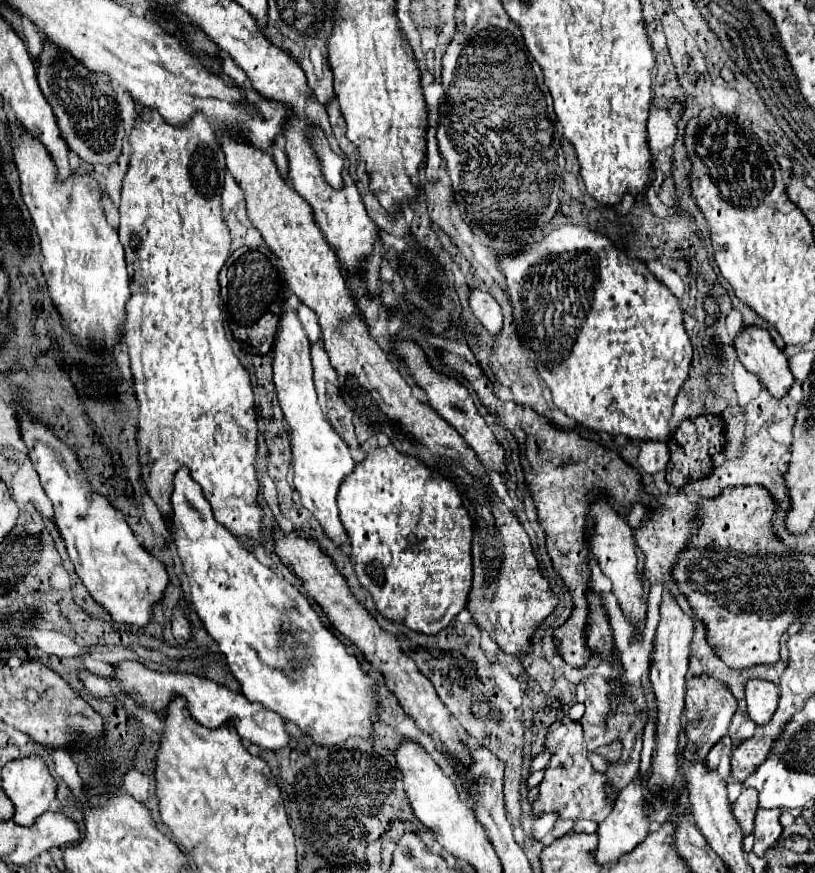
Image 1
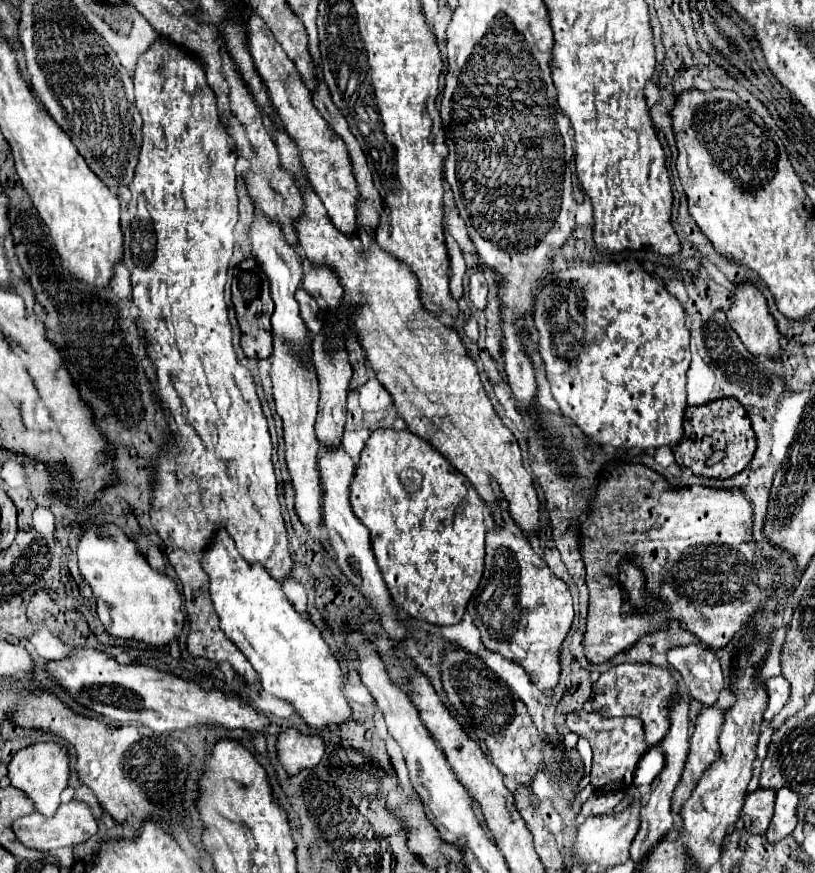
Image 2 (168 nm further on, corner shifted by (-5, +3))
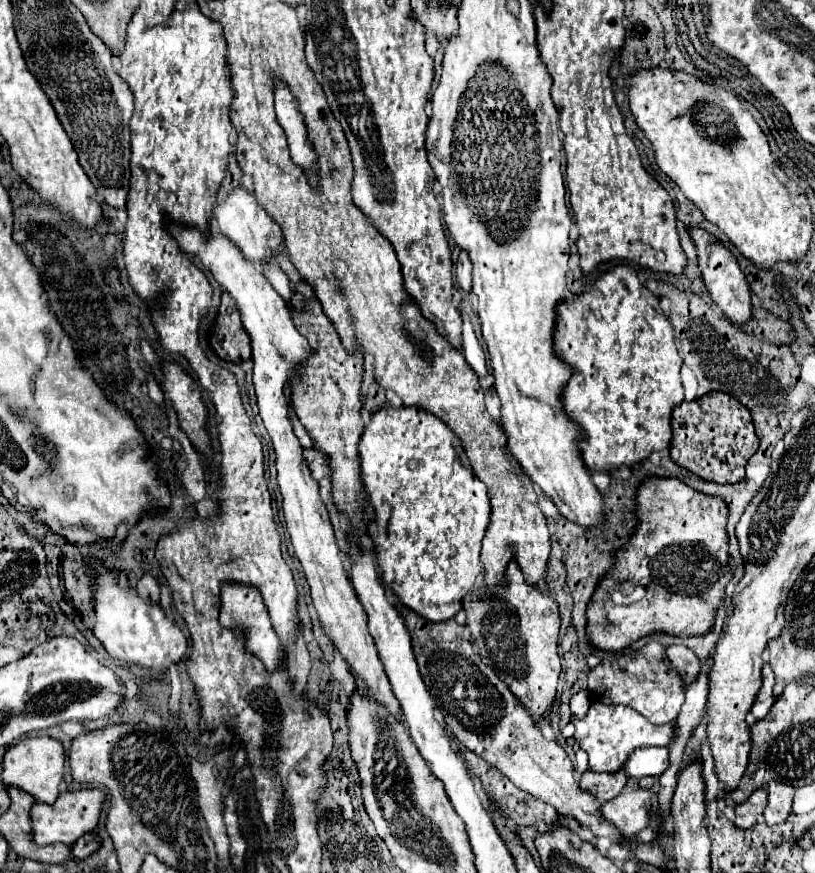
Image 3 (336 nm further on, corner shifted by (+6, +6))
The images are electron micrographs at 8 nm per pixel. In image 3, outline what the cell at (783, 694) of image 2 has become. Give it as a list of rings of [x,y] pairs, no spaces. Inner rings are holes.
[[[765,664],[763,666],[763,684],[761,684],[761,690],[751,706],[751,714],[759,720],[759,718],[765,718],[775,702],[775,696],[773,696],[773,686],[775,686],[775,676],[773,676],[773,670]]]

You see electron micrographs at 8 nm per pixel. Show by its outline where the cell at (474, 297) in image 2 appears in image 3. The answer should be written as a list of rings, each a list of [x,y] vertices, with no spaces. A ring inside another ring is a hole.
[[[461,250],[459,260],[457,260],[457,264],[455,264],[455,276],[457,276],[459,286],[461,286],[465,292],[471,290],[471,268],[473,268],[473,266],[471,266],[471,260],[469,260],[467,250]]]

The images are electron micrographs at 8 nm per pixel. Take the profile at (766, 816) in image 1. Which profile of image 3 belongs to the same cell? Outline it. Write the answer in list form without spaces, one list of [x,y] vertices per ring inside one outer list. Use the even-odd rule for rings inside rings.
[[[769,782],[767,792],[769,792],[769,804],[767,804],[765,812],[763,812],[765,822],[769,826],[785,822],[789,812],[791,812],[795,788],[789,786],[789,784],[783,784],[783,782]]]

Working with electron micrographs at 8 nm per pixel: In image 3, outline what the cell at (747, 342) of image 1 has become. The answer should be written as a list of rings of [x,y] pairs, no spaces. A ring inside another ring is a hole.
[[[691,228],[689,230],[689,236],[691,236],[691,242],[695,244],[697,248],[697,258],[699,258],[699,268],[701,268],[701,274],[703,274],[703,282],[709,290],[709,296],[711,300],[723,310],[725,316],[733,318],[735,324],[743,326],[749,318],[751,318],[751,290],[749,290],[749,282],[745,278],[745,274],[741,272],[739,264],[737,264],[737,258],[709,232],[701,230],[701,228]]]

